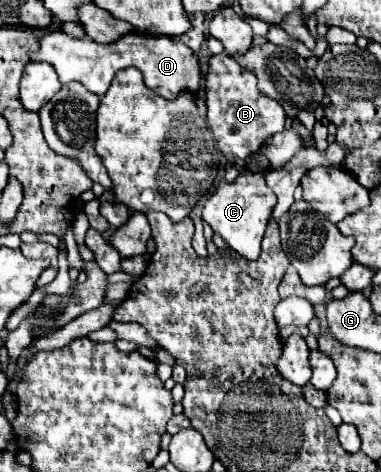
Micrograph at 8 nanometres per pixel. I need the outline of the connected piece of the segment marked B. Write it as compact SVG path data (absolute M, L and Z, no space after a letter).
M225 52L209 58L209 68L205 74L205 106L207 122L215 136L217 148L231 164L259 152L263 142L269 140L273 134L281 132L285 126L283 106L279 106L277 100L259 92L255 74L241 68Z

